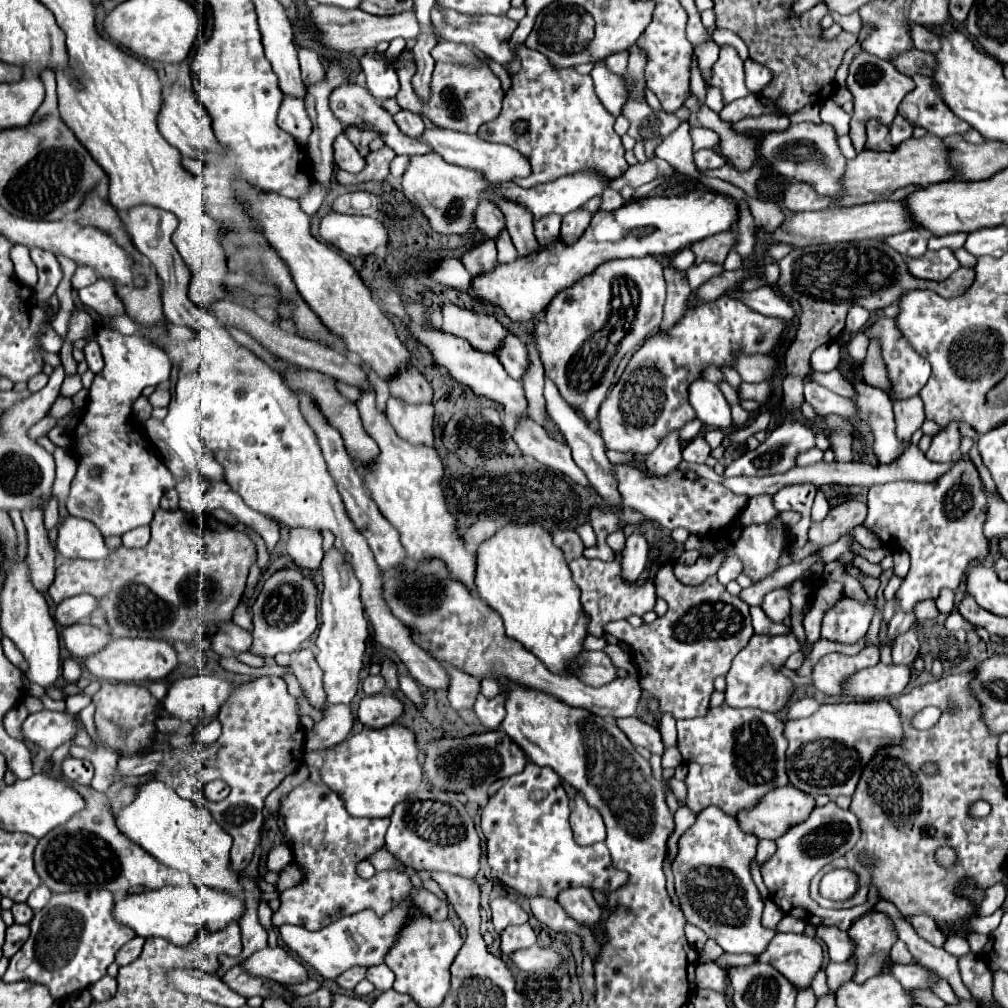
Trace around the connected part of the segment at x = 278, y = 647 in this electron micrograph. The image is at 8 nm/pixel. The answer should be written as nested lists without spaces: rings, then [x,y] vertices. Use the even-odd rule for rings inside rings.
[[[291,566],[291,568],[281,568],[275,574],[271,574],[259,596],[255,598],[251,606],[253,614],[253,652],[259,656],[275,656],[279,652],[295,652],[317,628],[317,586],[309,574],[305,574],[301,568]]]

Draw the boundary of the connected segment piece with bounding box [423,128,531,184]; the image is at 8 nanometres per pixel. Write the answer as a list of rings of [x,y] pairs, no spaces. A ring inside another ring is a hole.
[[[435,128],[435,130],[425,130],[423,140],[433,146],[433,150],[449,164],[457,164],[463,168],[471,168],[471,170],[479,170],[485,174],[485,178],[489,182],[513,182],[515,178],[525,178],[531,174],[531,164],[529,158],[525,154],[521,154],[519,150],[505,146],[505,144],[493,144],[493,142],[485,142],[475,134],[461,134],[455,130],[443,130],[443,128]]]

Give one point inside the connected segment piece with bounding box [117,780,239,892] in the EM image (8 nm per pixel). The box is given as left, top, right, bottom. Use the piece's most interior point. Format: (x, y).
(173, 830)

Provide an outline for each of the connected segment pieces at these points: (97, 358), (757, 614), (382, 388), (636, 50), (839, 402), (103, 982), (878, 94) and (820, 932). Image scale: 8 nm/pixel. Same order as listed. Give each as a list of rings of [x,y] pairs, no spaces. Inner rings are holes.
[[[89,340],[89,342],[85,344],[85,348],[83,348],[83,354],[85,354],[85,360],[87,360],[87,364],[89,364],[89,370],[91,370],[93,374],[101,372],[101,368],[103,368],[103,356],[101,356],[101,350],[99,350],[97,340]]]
[[[751,608],[751,618],[753,618],[753,628],[757,634],[791,634],[793,632],[791,626],[771,622],[761,608]]]
[[[361,363],[361,368],[367,374],[369,382],[371,382],[375,388],[377,408],[385,413],[386,403],[390,397],[387,383],[384,380],[381,380],[381,378],[379,378],[377,374],[369,368],[369,366],[365,366],[365,364]]]
[[[633,44],[631,50],[629,50],[627,74],[623,76],[625,86],[627,86],[627,92],[629,92],[629,98],[627,98],[627,102],[623,104],[621,114],[629,120],[629,130],[627,130],[627,134],[633,136],[637,142],[641,142],[641,144],[645,146],[645,156],[647,156],[647,160],[653,160],[653,158],[655,158],[655,148],[661,144],[661,140],[663,140],[665,136],[669,136],[669,134],[681,124],[681,120],[679,120],[675,114],[667,114],[667,112],[663,112],[663,110],[661,110],[661,112],[655,112],[655,110],[647,104],[647,100],[645,100],[645,86],[647,86],[647,82],[645,82],[645,74],[643,74],[645,64],[647,64],[647,52],[645,52],[639,44]]]
[[[815,382],[805,384],[805,402],[815,410],[819,416],[827,414],[839,414],[845,418],[855,418],[855,408],[847,398],[841,398],[827,388],[821,388]]]
[[[103,976],[99,982],[95,982],[95,984],[89,986],[89,992],[91,992],[91,996],[93,996],[95,1002],[109,1000],[111,996],[115,996],[115,990],[117,990],[117,982],[111,976]]]
[[[861,52],[851,68],[849,68],[849,78],[847,78],[847,86],[849,90],[853,92],[853,102],[855,102],[855,112],[853,112],[853,118],[849,122],[849,136],[853,140],[853,146],[857,152],[865,150],[865,122],[869,118],[875,118],[877,122],[881,124],[891,124],[893,118],[897,116],[897,106],[899,102],[915,88],[915,82],[901,74],[891,62],[887,60],[877,60],[873,56],[869,56],[867,52]]]
[[[817,926],[815,936],[827,944],[827,954],[831,962],[847,962],[853,952],[853,942],[849,940],[847,932],[841,932],[833,926]]]

